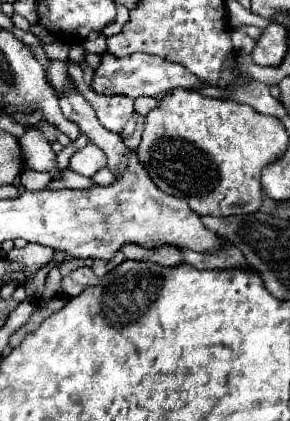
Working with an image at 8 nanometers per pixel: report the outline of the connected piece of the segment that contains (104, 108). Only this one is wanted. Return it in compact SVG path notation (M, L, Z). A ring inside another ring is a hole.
M81 80L77 84L77 88L81 90L81 94L89 100L89 104L95 108L99 122L109 128L111 132L121 132L123 126L127 124L127 120L133 114L133 98L129 96L97 96L89 84L85 84L85 80Z

